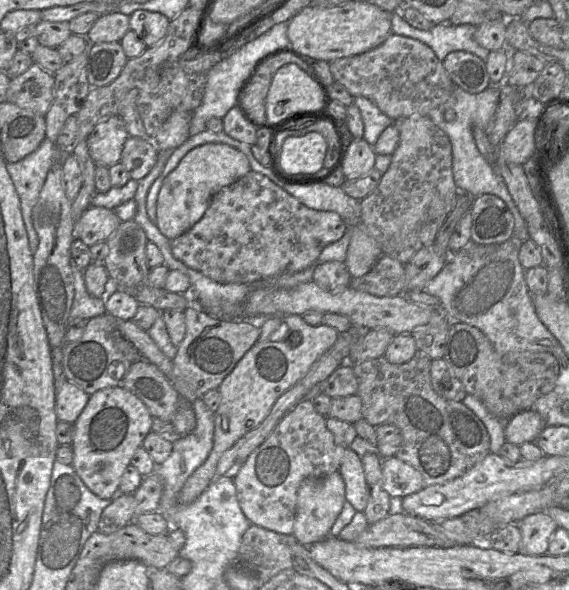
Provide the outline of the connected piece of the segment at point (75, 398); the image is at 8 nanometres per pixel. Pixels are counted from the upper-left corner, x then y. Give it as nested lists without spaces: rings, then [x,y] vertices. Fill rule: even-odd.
[[[65,381],[56,395],[58,421],[74,424],[87,405],[90,396],[76,384]]]

